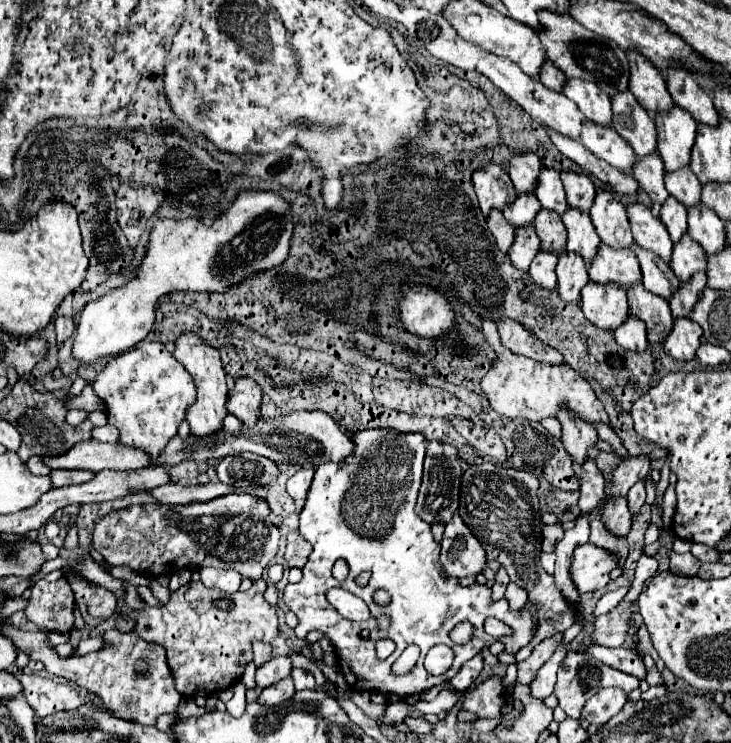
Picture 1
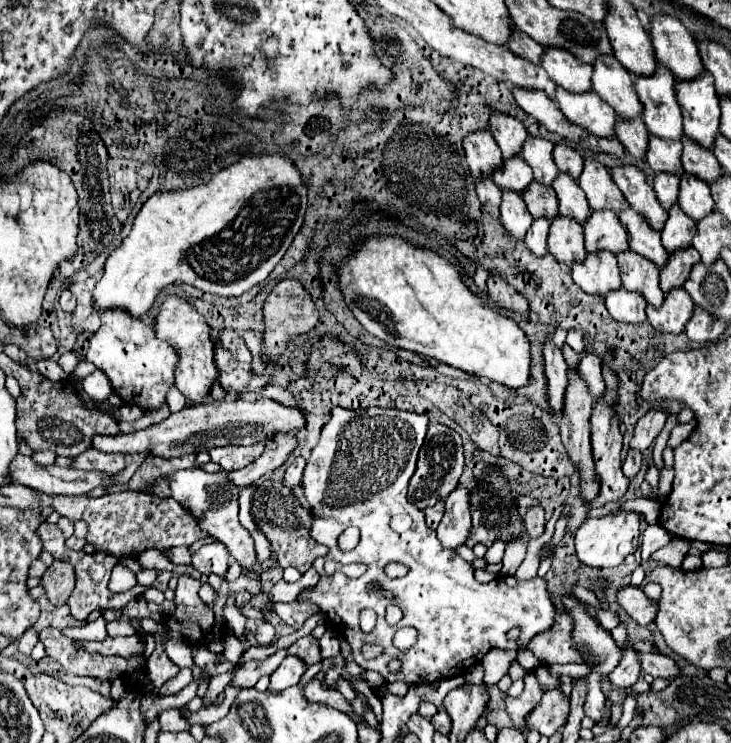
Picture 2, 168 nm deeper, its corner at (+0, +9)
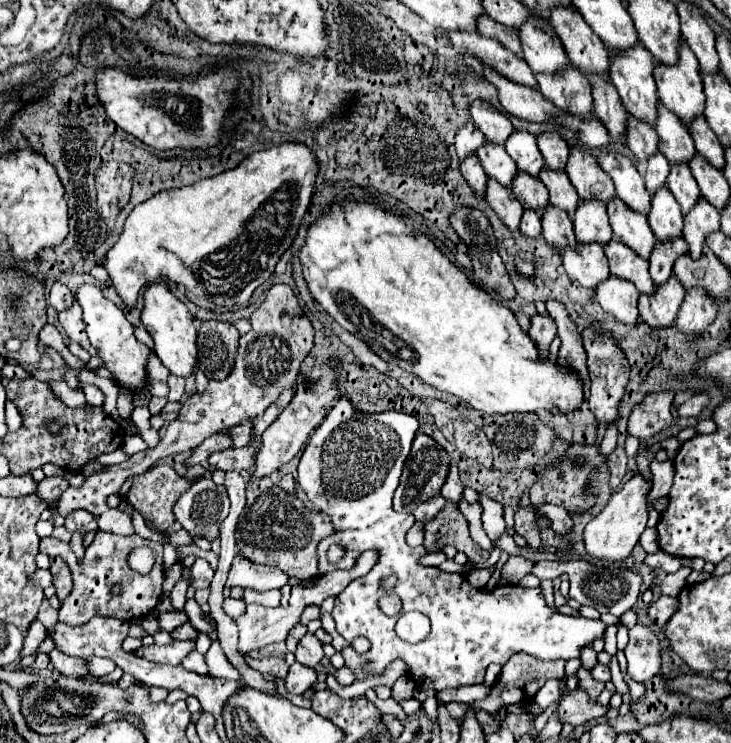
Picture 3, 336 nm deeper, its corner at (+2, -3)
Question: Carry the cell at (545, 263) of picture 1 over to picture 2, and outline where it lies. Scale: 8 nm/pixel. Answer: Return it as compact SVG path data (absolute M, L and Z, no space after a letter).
M538 218L532 222L530 226L530 232L526 232L526 246L530 248L532 254L540 254L544 256L546 254L546 238L548 238L548 226L550 222L546 222L544 218Z

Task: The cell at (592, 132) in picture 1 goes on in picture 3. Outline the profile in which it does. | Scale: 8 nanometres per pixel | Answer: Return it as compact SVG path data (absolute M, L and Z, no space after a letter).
M568 68L564 76L536 76L536 80L540 84L542 96L550 100L556 108L576 116L592 114L594 100L590 82L574 68Z

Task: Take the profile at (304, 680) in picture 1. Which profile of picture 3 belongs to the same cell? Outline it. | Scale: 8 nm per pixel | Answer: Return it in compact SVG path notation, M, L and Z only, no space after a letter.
M306 634L300 642L298 642L298 648L294 652L296 656L296 662L308 666L308 668L318 668L322 658L324 658L324 652L322 652L322 644L320 640L314 636L314 634Z

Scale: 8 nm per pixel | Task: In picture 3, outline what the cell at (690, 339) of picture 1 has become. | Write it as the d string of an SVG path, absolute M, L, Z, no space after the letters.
M672 278L668 284L662 284L656 288L654 296L640 296L638 300L638 310L640 318L650 326L650 328L670 328L676 324L676 316L680 312L680 306L684 302L684 286Z

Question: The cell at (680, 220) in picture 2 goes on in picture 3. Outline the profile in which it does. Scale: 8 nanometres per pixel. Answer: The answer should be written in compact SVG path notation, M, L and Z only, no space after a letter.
M666 186L660 188L660 192L656 192L656 196L652 198L652 210L648 214L648 224L660 242L674 242L682 238L684 216L672 192L668 192Z

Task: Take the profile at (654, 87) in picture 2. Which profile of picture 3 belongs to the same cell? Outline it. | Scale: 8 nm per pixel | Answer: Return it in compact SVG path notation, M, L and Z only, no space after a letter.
M636 44L636 48L632 48L632 52L624 52L624 56L612 56L612 82L622 98L622 104L626 108L626 112L630 116L634 116L636 120L648 122L650 126L656 126L658 120L658 88L656 88L656 80L654 80L654 60L652 54L642 46Z

